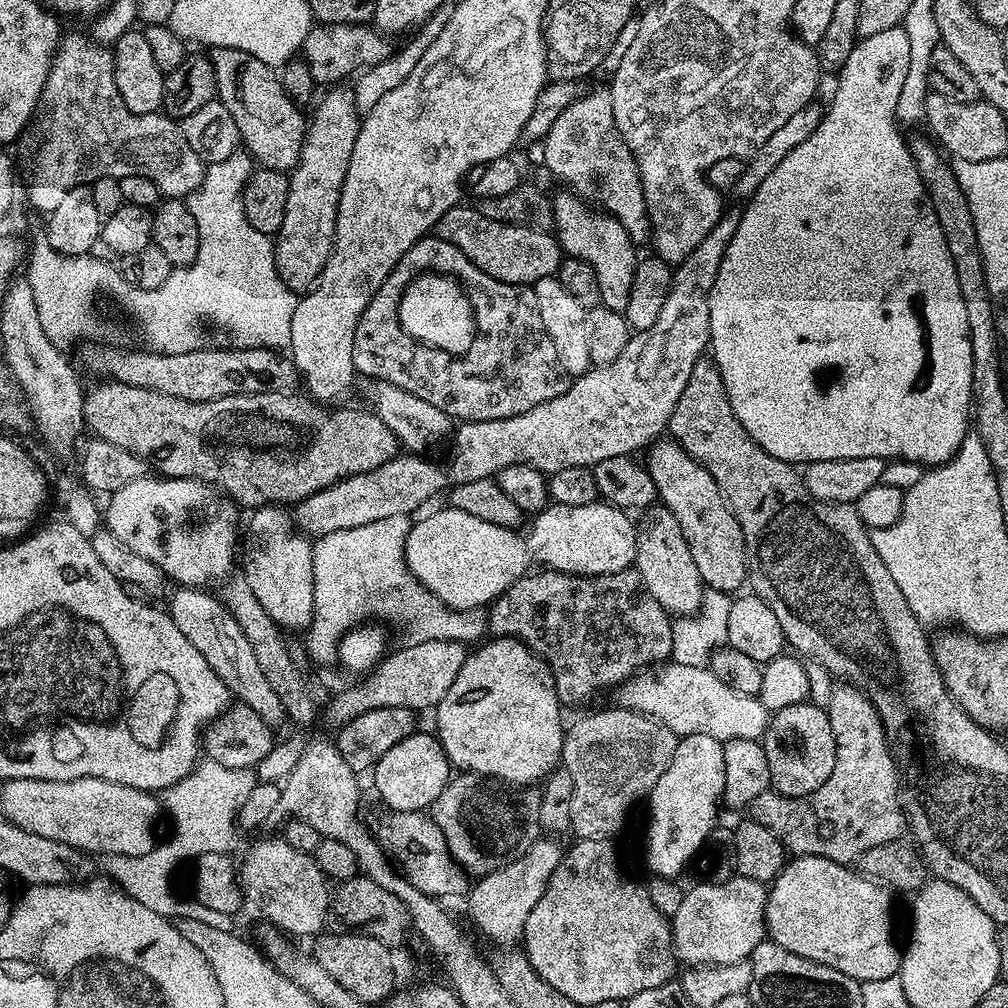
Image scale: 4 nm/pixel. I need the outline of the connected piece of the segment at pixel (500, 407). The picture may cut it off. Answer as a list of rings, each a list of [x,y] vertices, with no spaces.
[[[453,245],[449,246],[448,252],[444,252],[444,256],[452,256],[452,264],[460,264],[460,268],[456,268],[456,274],[462,274],[463,280],[467,281],[468,288],[471,289],[472,302],[476,304],[476,316],[479,316],[480,321],[480,341],[476,352],[470,354],[469,360],[464,360],[464,364],[460,364],[460,360],[454,358],[456,372],[460,372],[460,392],[452,392],[452,396],[428,396],[430,406],[438,406],[447,416],[452,417],[453,421],[467,422],[514,418],[514,414],[526,414],[526,410],[534,410],[534,406],[542,406],[542,402],[550,402],[550,398],[558,398],[558,394],[562,394],[568,389],[570,377],[558,362],[558,350],[554,350],[554,342],[550,342],[550,334],[546,334],[546,326],[542,326],[542,314],[538,314],[538,298],[534,298],[532,287],[526,284],[507,284],[501,280],[490,278],[490,274],[478,270],[478,266],[474,266],[474,262],[470,262],[470,258],[466,258],[466,254],[462,254],[462,250],[458,250]]]

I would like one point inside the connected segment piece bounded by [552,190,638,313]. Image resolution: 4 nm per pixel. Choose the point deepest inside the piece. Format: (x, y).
(597, 238)

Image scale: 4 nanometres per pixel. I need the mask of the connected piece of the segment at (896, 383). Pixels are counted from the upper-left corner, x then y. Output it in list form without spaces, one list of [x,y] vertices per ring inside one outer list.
[[[903,27],[879,31],[870,37],[857,39],[854,50],[850,50],[850,58],[846,58],[844,67],[839,69],[840,81],[836,84],[836,93],[832,96],[832,105],[826,108],[818,122],[818,130],[802,142],[802,146],[794,146],[770,174],[766,174],[766,182],[758,186],[752,199],[743,205],[740,212],[738,230],[734,230],[734,238],[730,238],[730,246],[726,246],[726,254],[722,258],[722,266],[718,266],[718,278],[714,278],[714,286],[710,290],[710,356],[716,369],[722,374],[722,382],[726,390],[726,398],[730,402],[730,410],[734,410],[734,418],[746,430],[746,434],[766,454],[793,466],[811,464],[814,460],[833,460],[834,458],[882,458],[885,462],[909,460],[921,466],[945,464],[962,446],[964,437],[970,428],[970,409],[972,398],[972,355],[970,354],[970,326],[966,323],[966,302],[962,302],[962,290],[958,290],[958,274],[954,270],[954,258],[950,258],[950,250],[946,246],[946,238],[942,234],[942,226],[938,222],[928,191],[924,189],[922,178],[918,174],[918,166],[912,157],[909,141],[904,141],[900,133],[901,125],[896,118],[898,94],[902,94],[902,85],[906,82],[906,73],[910,70],[910,38],[906,38]]]

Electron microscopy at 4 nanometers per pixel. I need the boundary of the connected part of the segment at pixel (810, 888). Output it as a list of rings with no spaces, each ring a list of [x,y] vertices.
[[[797,856],[789,859],[768,888],[768,901],[764,907],[767,939],[790,950],[790,954],[810,958],[861,982],[890,978],[899,973],[902,948],[896,945],[896,936],[892,933],[889,889],[859,871],[852,870],[849,865],[839,864],[830,858]]]

